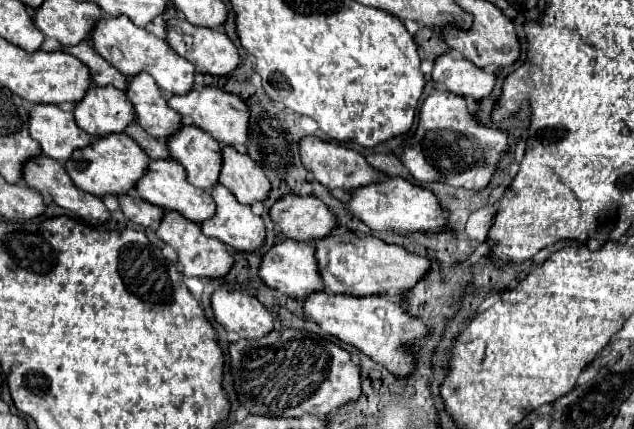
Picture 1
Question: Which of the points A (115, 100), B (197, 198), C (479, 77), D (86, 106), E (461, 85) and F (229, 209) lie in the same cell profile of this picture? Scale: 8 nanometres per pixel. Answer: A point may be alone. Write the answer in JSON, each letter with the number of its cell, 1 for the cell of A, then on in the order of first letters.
{"A":1,"B":2,"C":3,"D":1,"E":3,"F":4}

